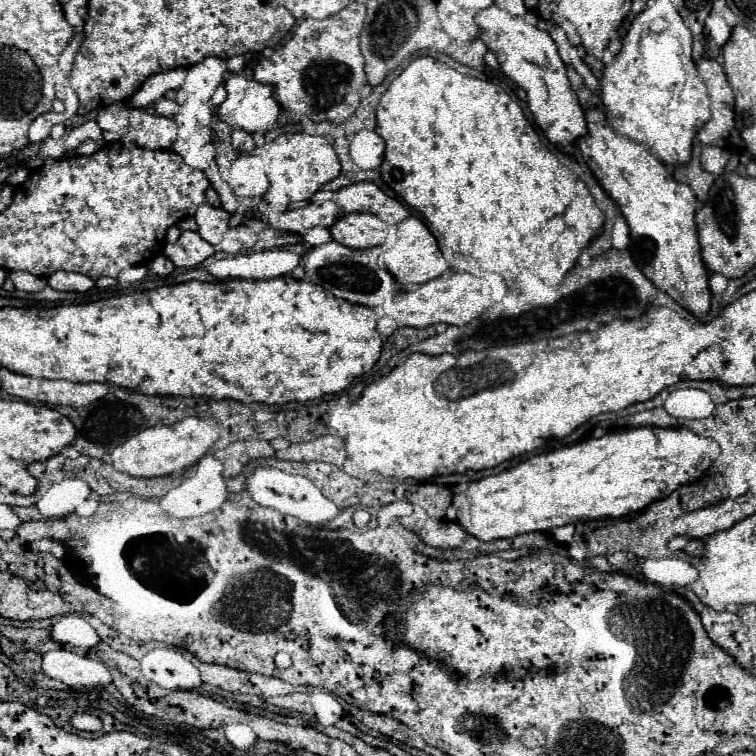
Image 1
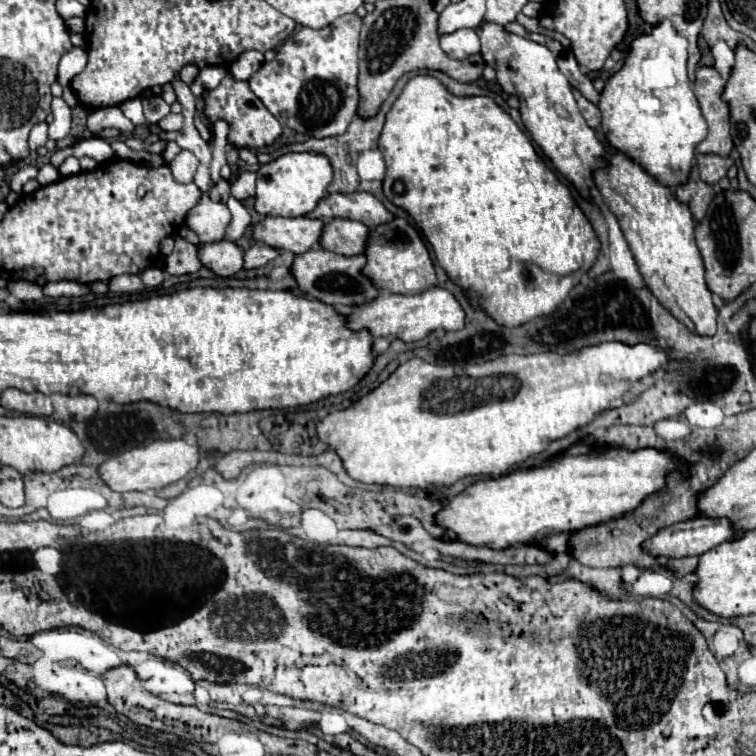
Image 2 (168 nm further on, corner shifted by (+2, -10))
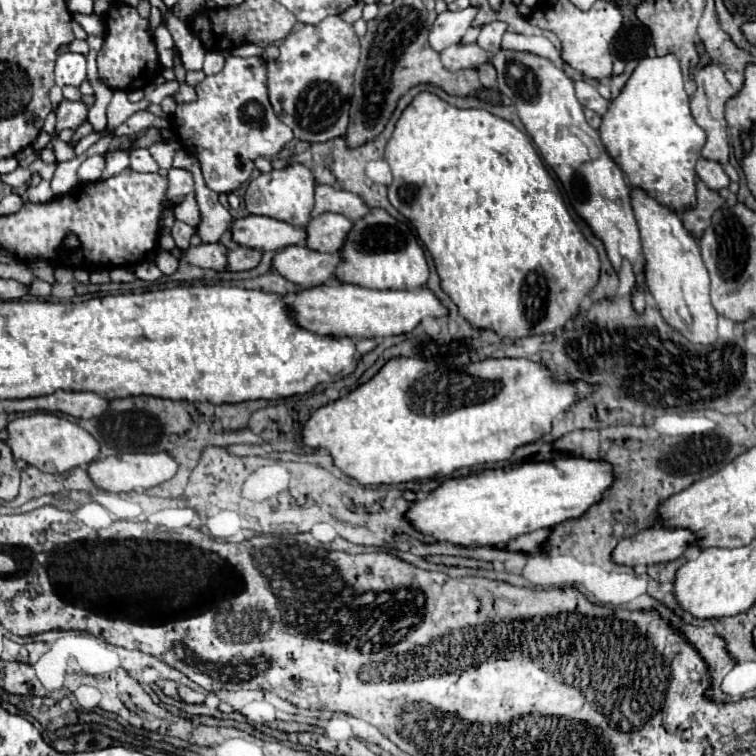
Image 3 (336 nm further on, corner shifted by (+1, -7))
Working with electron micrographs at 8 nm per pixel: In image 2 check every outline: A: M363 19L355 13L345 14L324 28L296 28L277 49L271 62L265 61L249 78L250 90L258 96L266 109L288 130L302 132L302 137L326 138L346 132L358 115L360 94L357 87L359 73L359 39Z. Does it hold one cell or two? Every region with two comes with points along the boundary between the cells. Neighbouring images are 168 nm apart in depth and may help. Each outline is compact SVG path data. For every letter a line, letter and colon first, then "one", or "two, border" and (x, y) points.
A: one

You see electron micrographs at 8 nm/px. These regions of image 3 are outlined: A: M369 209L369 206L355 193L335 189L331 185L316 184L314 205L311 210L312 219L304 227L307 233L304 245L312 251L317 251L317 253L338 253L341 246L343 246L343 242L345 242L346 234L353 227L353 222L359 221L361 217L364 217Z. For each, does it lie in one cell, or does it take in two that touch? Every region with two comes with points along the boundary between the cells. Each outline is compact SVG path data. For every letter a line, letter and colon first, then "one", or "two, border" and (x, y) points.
A: two, border (311, 217), (317, 216), (321, 212), (330, 211), (340, 213), (352, 222)

